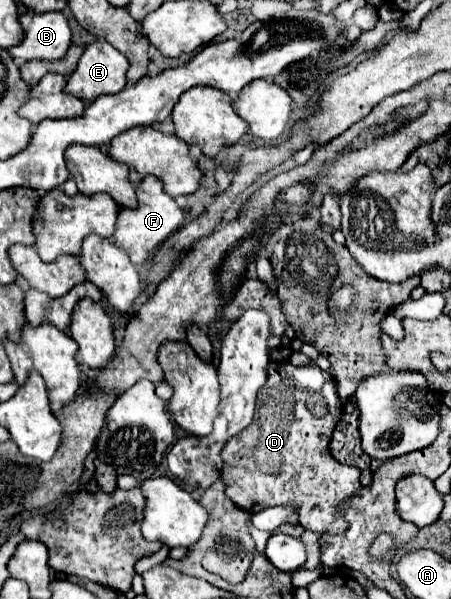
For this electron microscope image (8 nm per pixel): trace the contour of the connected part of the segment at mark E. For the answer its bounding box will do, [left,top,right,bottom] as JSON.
[64,43,128,103]

